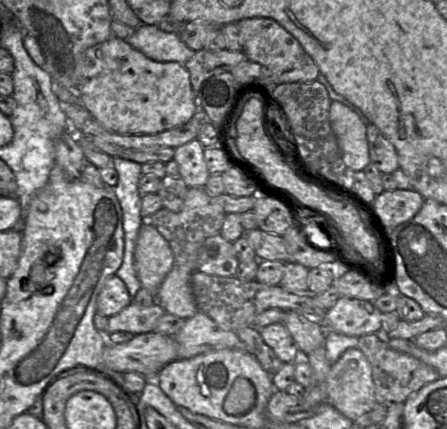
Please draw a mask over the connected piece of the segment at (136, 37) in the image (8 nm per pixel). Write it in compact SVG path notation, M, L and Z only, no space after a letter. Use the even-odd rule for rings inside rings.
M142 23L124 39L133 48L158 62L184 64L195 53L179 37L179 34L165 32L157 25Z

